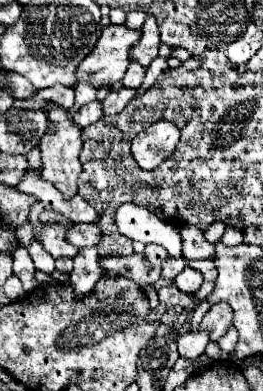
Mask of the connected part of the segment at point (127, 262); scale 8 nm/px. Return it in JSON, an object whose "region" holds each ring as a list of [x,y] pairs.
{"region":[[[149,243],[145,245],[143,253],[133,253],[129,257],[107,255],[107,259],[101,259],[101,271],[113,279],[127,277],[137,285],[153,285],[159,279],[159,267],[167,257],[169,253],[165,247]]]}

